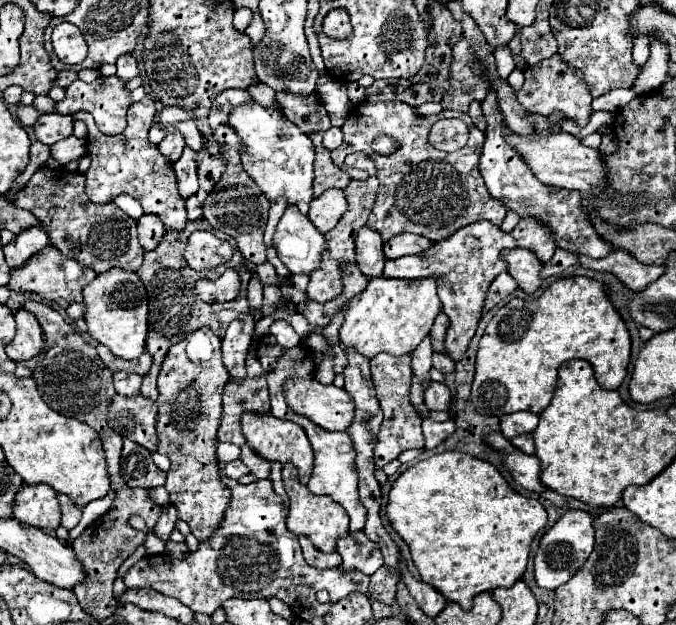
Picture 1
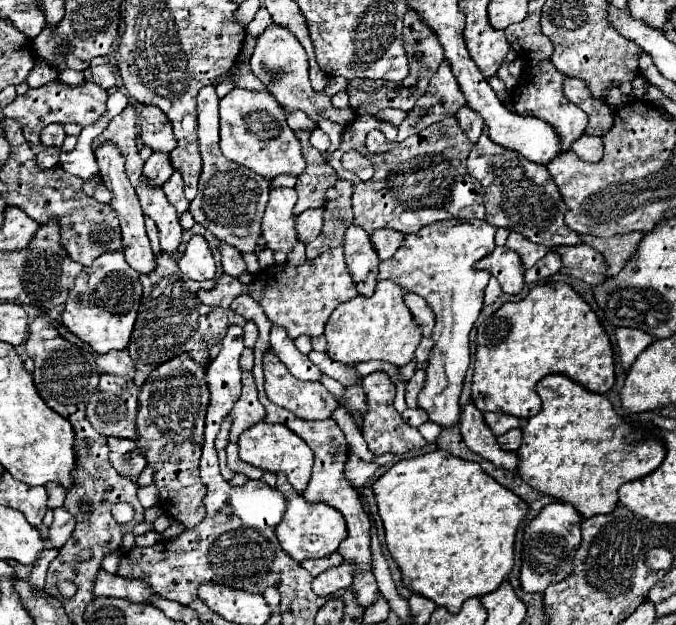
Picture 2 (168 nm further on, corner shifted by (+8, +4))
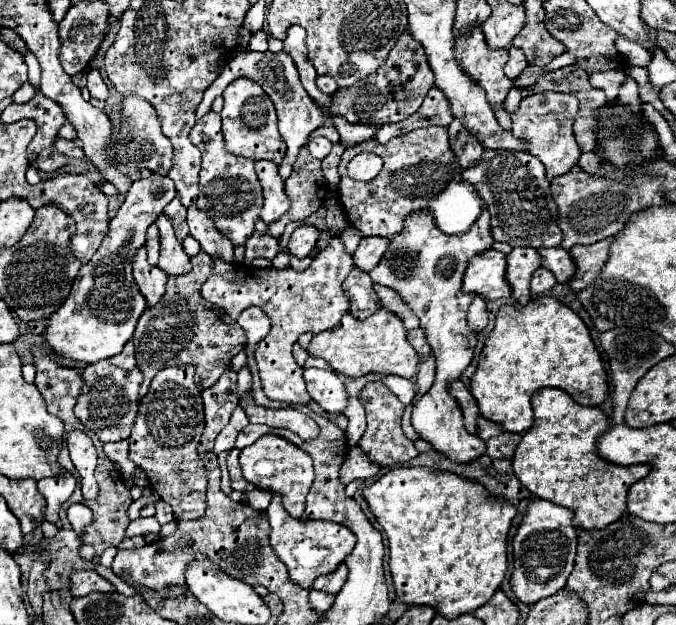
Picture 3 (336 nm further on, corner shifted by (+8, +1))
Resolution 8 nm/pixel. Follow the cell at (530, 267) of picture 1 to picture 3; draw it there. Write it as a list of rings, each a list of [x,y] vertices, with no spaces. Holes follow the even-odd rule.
[[[488,249],[482,255],[476,255],[468,261],[468,269],[464,275],[466,293],[478,293],[486,299],[510,297],[512,289],[506,281],[506,255]]]

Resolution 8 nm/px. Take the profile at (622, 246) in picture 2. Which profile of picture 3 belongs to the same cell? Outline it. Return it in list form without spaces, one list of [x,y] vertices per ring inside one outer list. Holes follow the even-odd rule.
[[[606,237],[604,241],[598,241],[592,245],[574,245],[574,249],[570,249],[578,265],[576,277],[570,281],[570,287],[574,291],[582,291],[600,275],[602,267],[610,257],[610,245],[614,243],[614,239],[616,237]]]

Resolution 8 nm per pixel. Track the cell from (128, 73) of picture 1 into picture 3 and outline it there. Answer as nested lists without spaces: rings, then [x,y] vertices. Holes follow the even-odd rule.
[[[96,69],[88,71],[88,85],[86,87],[88,87],[88,91],[90,91],[92,97],[102,99],[102,101],[108,99],[108,87],[106,87],[104,79],[100,77],[100,71],[96,71]]]

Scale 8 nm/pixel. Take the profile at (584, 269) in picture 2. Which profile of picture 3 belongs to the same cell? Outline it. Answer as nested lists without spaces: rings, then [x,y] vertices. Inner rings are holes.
[[[552,247],[552,249],[540,249],[542,255],[542,267],[550,269],[558,283],[568,283],[576,275],[576,263],[570,257],[570,251],[562,247]]]

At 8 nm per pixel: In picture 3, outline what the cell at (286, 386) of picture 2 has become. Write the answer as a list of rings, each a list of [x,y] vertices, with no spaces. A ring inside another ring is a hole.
[[[334,237],[326,249],[322,249],[312,265],[304,271],[288,269],[256,269],[240,263],[224,263],[214,259],[214,273],[208,277],[206,285],[202,285],[202,297],[220,309],[224,309],[230,317],[238,317],[246,307],[258,305],[272,321],[272,329],[264,341],[256,345],[256,363],[262,379],[262,389],[268,399],[284,401],[292,405],[308,405],[312,399],[306,391],[306,383],[302,379],[302,367],[292,357],[292,345],[306,331],[320,333],[338,325],[342,315],[348,311],[348,297],[342,291],[342,283],[350,269],[354,267],[352,257],[346,255],[340,237]]]

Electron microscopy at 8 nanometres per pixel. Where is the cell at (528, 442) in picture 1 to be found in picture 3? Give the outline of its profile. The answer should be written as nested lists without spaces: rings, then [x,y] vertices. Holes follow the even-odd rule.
[[[502,433],[498,437],[492,437],[486,441],[486,453],[490,457],[498,457],[498,459],[512,459],[514,457],[514,449],[520,443],[522,435],[520,433]]]

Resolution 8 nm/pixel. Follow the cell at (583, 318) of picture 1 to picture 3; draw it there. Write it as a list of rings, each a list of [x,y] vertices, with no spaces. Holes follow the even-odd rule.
[[[540,297],[534,299],[528,307],[516,309],[502,305],[494,329],[488,333],[486,343],[482,347],[478,369],[470,383],[470,393],[478,401],[482,417],[500,423],[510,433],[524,433],[532,425],[532,393],[542,387],[558,387],[572,395],[572,399],[580,405],[602,405],[608,395],[606,369],[600,359],[600,353],[590,337],[584,321],[566,305],[562,305],[556,297]]]

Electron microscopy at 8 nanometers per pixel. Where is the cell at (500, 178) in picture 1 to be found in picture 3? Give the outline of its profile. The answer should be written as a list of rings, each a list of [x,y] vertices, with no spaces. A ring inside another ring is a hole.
[[[484,149],[482,161],[470,165],[462,173],[464,181],[472,183],[478,195],[486,201],[492,215],[492,235],[496,241],[510,243],[512,247],[558,247],[562,231],[558,227],[558,207],[550,193],[550,181],[544,165],[526,151],[498,151]]]

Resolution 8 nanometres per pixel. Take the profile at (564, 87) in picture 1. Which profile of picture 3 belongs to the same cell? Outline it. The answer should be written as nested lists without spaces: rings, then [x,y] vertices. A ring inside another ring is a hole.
[[[546,91],[546,93],[534,93],[530,97],[524,97],[518,109],[510,115],[512,133],[528,141],[528,153],[536,155],[544,163],[548,179],[566,173],[578,163],[582,151],[574,139],[574,129],[572,129],[576,113],[578,113],[578,99],[574,95]]]

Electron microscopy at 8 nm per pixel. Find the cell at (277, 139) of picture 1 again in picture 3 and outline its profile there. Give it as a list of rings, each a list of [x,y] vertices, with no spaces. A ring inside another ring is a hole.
[[[236,79],[232,81],[226,91],[222,93],[224,97],[224,109],[222,109],[222,129],[224,129],[224,145],[232,155],[240,155],[252,161],[262,161],[268,159],[276,165],[282,163],[282,157],[286,155],[286,143],[282,141],[278,133],[278,117],[274,103],[270,97],[262,91],[260,85],[256,85],[250,79]]]

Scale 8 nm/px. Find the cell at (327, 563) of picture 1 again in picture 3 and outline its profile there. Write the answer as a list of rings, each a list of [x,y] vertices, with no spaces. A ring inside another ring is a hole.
[[[338,565],[338,569],[334,573],[326,573],[326,577],[316,577],[314,589],[328,591],[328,593],[338,593],[342,589],[342,585],[346,583],[346,577],[348,577],[346,565]]]

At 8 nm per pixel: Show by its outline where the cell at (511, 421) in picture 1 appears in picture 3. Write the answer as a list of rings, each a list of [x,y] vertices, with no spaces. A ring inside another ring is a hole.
[[[478,417],[478,437],[482,439],[482,441],[488,441],[490,437],[494,437],[494,435],[498,435],[498,433],[502,433],[504,429],[502,429],[502,425],[498,425],[498,423],[494,423],[494,421],[488,421],[488,419],[484,419],[484,417]]]

